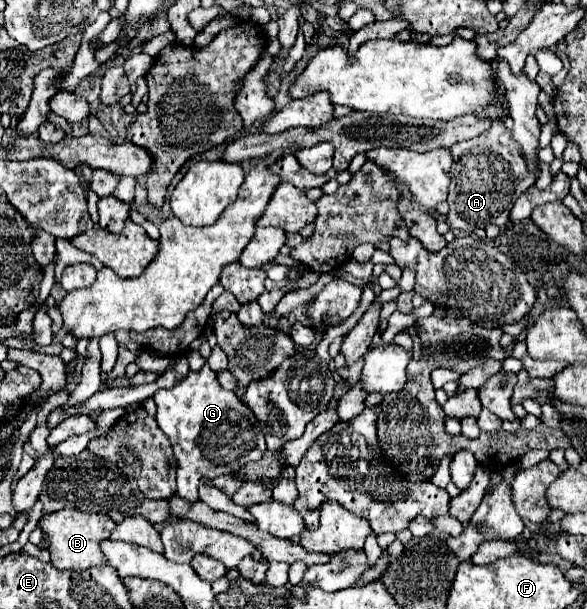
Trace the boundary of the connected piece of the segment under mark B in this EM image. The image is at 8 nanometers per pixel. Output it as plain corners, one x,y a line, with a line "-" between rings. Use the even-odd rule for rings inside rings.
58,510
52,514
44,514
38,522
44,536
48,536
48,552
52,558
52,564
58,570
72,570
82,572
92,566
106,564
104,554
100,552
98,542
102,538
110,538
110,532
114,530
114,522
106,514
94,514
94,512
82,512
82,510

